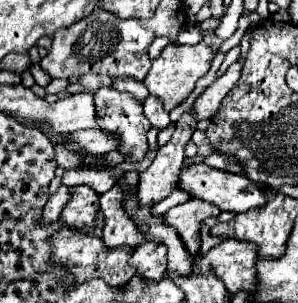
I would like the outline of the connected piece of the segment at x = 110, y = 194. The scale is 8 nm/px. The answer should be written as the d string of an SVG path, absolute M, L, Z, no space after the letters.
M117 187L101 195L101 211L105 217L105 227L103 227L103 241L107 247L137 247L139 243L145 241L145 235L137 229L137 225L125 215L121 209L121 193L117 193Z

